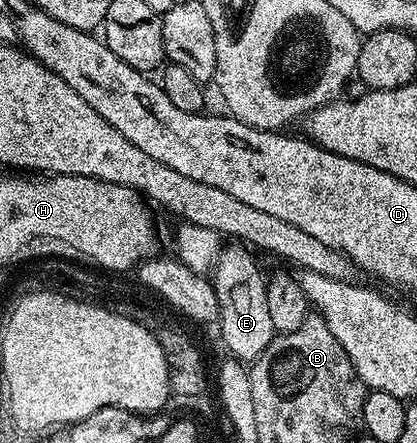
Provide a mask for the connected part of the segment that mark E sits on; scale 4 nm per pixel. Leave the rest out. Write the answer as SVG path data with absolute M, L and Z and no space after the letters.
M241 245L229 246L226 246L217 256L211 271L211 282L221 310L219 316L221 343L234 359L257 361L268 352L269 342L273 340L275 334L271 325L271 312L267 310L265 292L267 275L266 272L261 272L256 259L258 256L252 250Z

